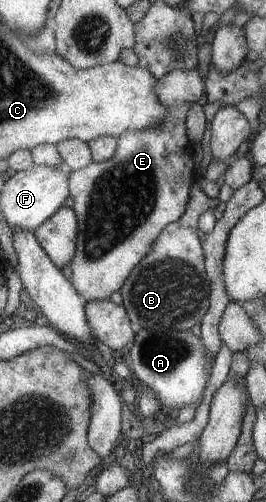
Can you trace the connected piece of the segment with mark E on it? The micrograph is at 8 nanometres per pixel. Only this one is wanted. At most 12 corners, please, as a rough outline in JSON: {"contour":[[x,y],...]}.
{"contour":[[197,68],[152,91],[162,121],[69,173],[71,284],[107,299],[195,180]]}

